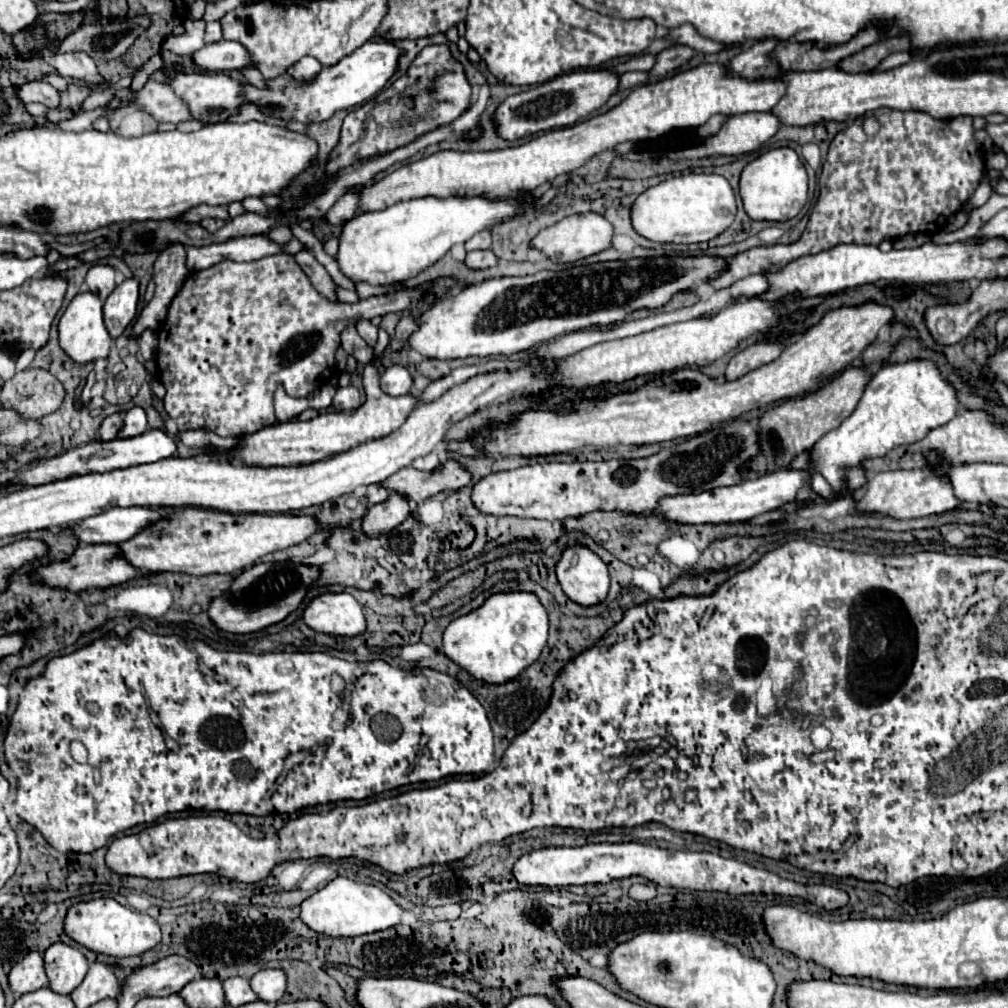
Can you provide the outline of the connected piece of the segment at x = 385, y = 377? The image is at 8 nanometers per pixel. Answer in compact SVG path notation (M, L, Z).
M390 366L380 376L380 388L388 396L404 396L412 388L412 376L404 366Z

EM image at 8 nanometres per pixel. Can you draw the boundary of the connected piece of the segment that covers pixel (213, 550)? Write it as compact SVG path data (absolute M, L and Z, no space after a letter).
M182 508L168 512L170 520L160 520L138 532L138 536L128 542L118 544L126 560L136 568L142 568L146 574L236 574L250 568L258 558L270 552L306 542L320 528L320 522L306 514L230 514L208 508Z

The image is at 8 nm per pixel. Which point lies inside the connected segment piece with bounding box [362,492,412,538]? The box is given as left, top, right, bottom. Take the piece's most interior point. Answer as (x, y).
(381, 518)

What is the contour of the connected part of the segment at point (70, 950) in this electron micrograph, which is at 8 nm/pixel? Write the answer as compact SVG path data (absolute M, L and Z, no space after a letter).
M52 944L46 952L44 952L44 970L48 974L48 988L58 992L58 994L70 994L86 976L88 972L88 962L84 958L84 954L68 944Z

